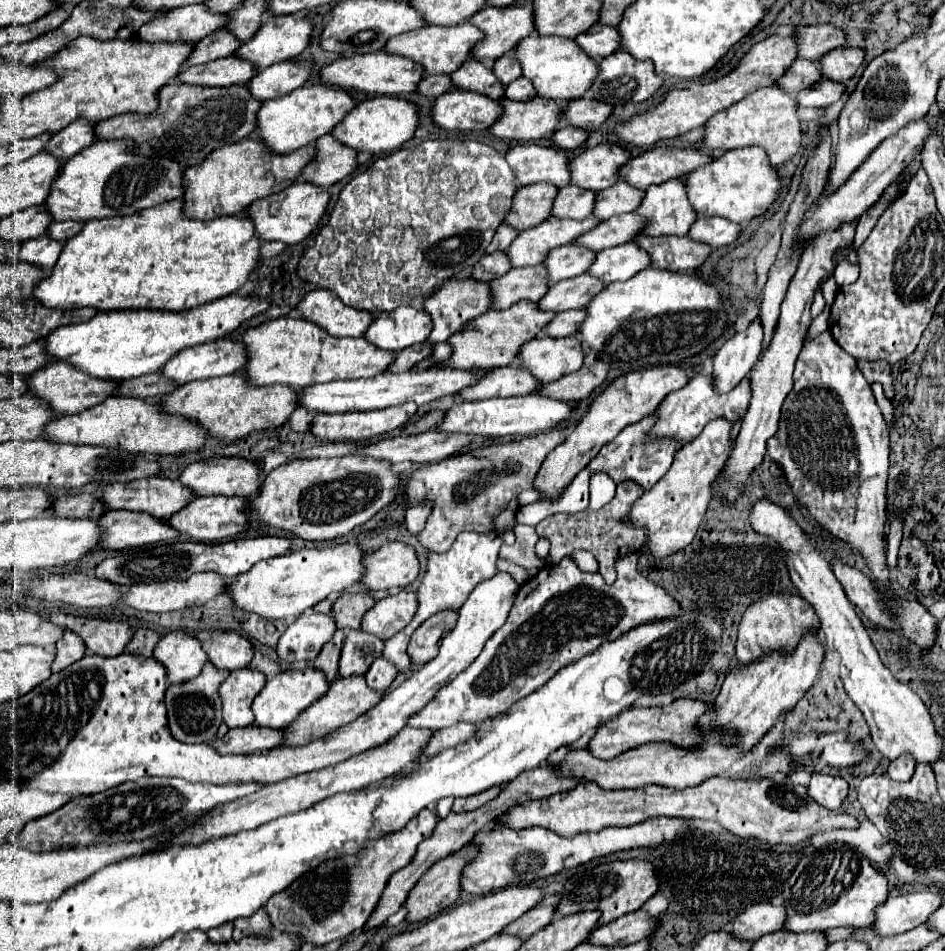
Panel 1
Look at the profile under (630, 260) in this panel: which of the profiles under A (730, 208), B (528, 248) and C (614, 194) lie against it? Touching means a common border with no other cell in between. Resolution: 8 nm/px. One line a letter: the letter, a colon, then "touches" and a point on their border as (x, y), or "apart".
A: apart
B: apart
C: apart

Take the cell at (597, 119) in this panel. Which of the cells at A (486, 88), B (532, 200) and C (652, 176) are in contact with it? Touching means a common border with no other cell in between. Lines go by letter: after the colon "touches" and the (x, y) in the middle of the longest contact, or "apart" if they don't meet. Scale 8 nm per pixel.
A: apart
B: apart
C: apart

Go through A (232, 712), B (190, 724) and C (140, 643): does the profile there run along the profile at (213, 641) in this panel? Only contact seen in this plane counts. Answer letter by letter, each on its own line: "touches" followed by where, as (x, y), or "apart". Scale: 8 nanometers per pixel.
A: touches (238, 668)
B: touches (217, 667)
C: apart

